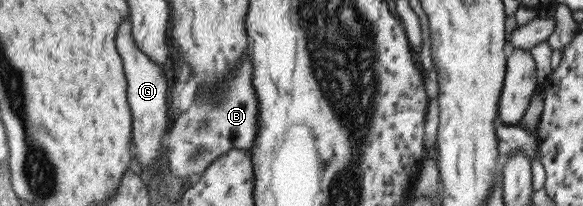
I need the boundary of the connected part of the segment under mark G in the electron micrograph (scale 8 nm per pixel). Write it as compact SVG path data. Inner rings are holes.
M129 16L119 22L114 35L114 46L120 55L126 80L126 99L132 121L131 141L134 143L136 160L142 166L151 166L152 160L161 154L160 142L163 144L164 137L168 134L173 123L168 115L170 100L168 99L168 90L170 90L168 70L158 67L156 63L152 63L143 52L138 50L131 37Z

